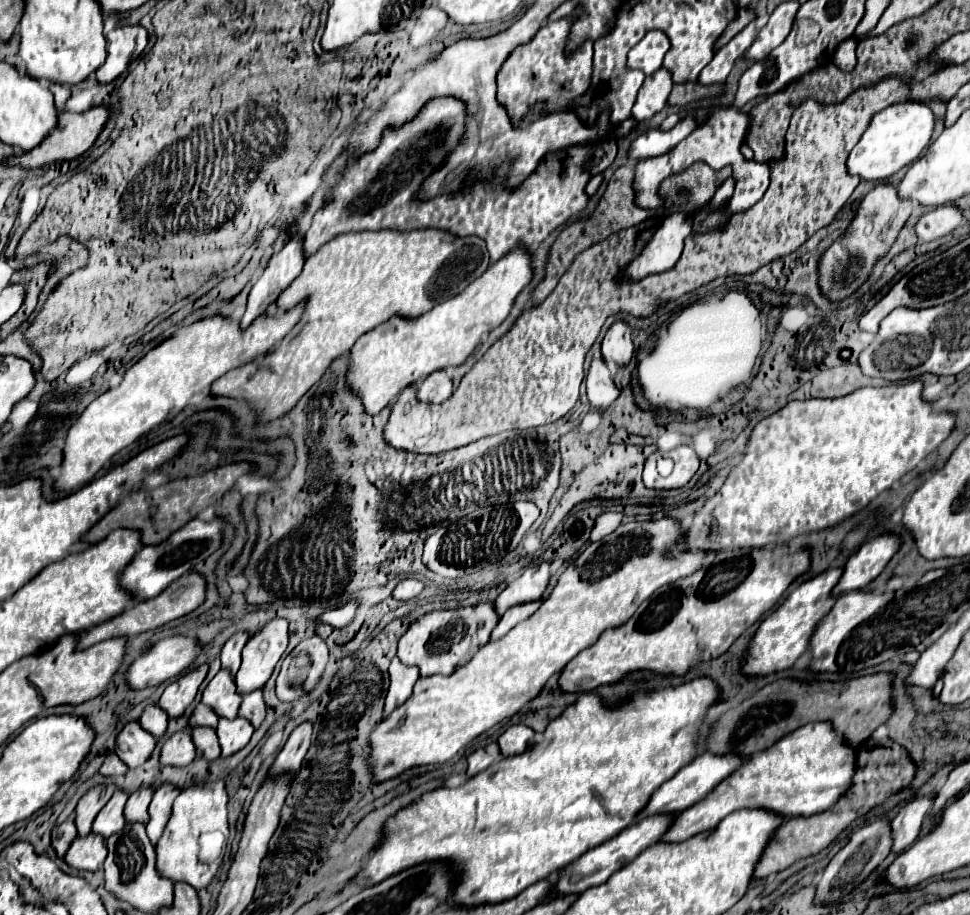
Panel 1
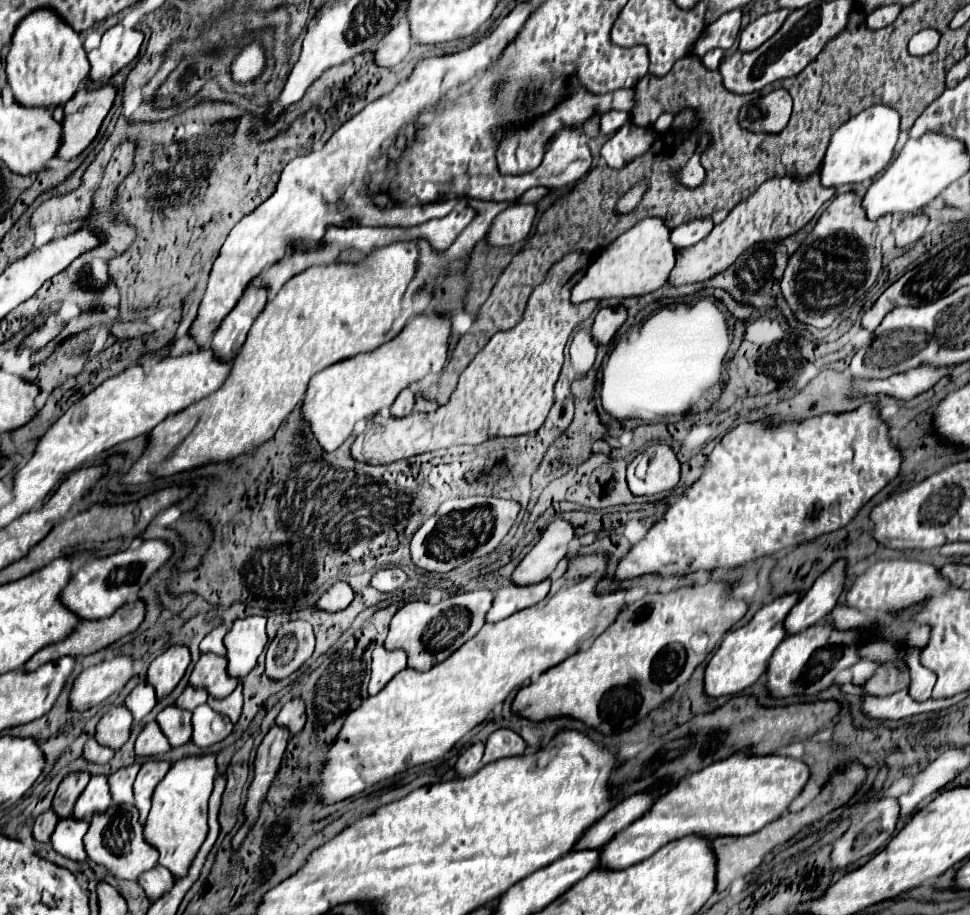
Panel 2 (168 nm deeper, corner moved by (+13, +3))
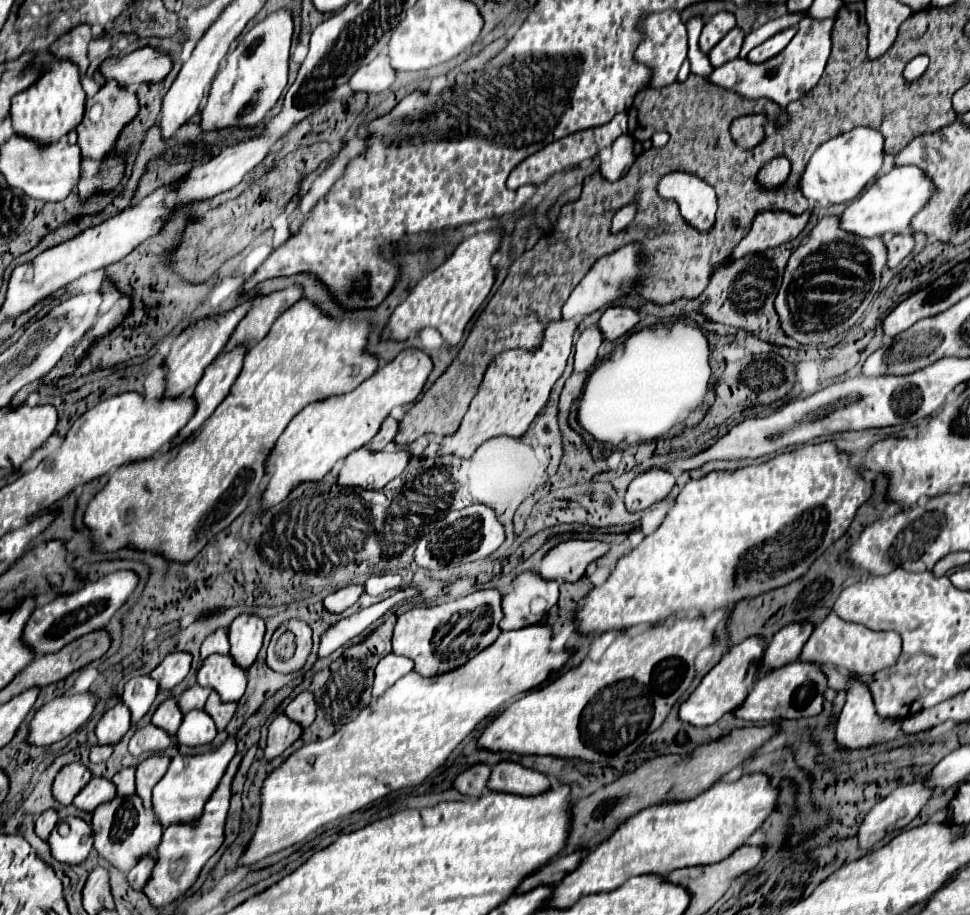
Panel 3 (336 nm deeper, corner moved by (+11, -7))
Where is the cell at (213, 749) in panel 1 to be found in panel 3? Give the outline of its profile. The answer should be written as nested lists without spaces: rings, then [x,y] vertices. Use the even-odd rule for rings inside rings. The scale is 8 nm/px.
[[[167,698],[165,702],[161,702],[151,718],[151,722],[163,730],[167,730],[171,736],[175,736],[179,724],[183,722],[183,714],[177,706],[177,700],[175,698]]]

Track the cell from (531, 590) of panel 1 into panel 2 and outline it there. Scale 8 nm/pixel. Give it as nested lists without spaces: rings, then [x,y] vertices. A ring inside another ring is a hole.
[[[555,520],[543,532],[533,550],[519,562],[509,576],[509,584],[537,584],[551,576],[559,560],[567,556],[567,544],[573,540],[573,526],[565,520]]]

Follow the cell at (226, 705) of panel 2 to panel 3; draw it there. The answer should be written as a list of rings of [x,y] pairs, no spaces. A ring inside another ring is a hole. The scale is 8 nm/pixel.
[[[215,692],[207,698],[207,714],[215,720],[217,730],[225,730],[225,726],[229,724],[229,720],[235,714],[235,708],[237,708],[235,702],[223,702],[219,698],[219,694],[215,694]]]

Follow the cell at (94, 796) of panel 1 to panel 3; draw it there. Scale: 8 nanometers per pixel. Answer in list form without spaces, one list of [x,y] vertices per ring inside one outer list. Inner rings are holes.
[[[71,762],[57,772],[53,786],[51,786],[53,798],[67,806],[85,788],[85,784],[89,780],[91,780],[91,770],[87,766],[83,766],[81,762]]]

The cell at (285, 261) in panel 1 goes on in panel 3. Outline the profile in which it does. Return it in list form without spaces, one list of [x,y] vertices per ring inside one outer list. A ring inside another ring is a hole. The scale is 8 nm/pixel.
[[[237,346],[231,352],[219,354],[219,358],[205,370],[203,378],[193,390],[195,400],[199,402],[195,410],[195,418],[191,418],[191,422],[187,422],[187,426],[177,434],[177,440],[171,442],[171,448],[181,444],[195,430],[199,430],[201,424],[213,414],[213,410],[223,402],[223,398],[229,394],[231,384],[235,382],[235,378],[243,368],[245,354],[247,354],[247,346]]]

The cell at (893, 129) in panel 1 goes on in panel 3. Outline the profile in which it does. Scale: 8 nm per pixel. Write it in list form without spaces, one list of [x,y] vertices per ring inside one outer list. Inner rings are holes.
[[[853,128],[845,134],[839,134],[819,146],[811,160],[807,162],[799,190],[811,202],[821,204],[841,204],[851,202],[861,194],[861,190],[875,178],[883,164],[883,136],[871,128]]]

